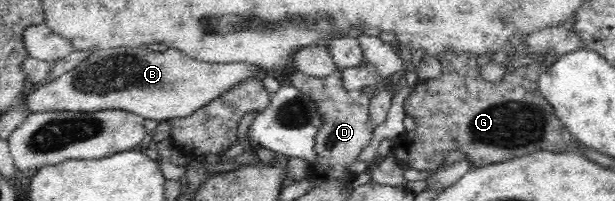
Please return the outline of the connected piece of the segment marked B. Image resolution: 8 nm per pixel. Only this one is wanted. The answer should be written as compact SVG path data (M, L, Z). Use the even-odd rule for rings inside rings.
M142 44L136 47L121 47L114 49L96 50L90 53L78 67L63 73L46 86L40 86L26 97L26 110L32 113L48 111L68 111L90 113L108 109L120 109L134 113L144 119L157 122L170 121L189 117L203 109L208 103L215 101L228 91L235 89L242 82L264 76L266 71L254 64L246 62L214 63L200 61L187 56L179 49L168 48L166 51L156 52Z

